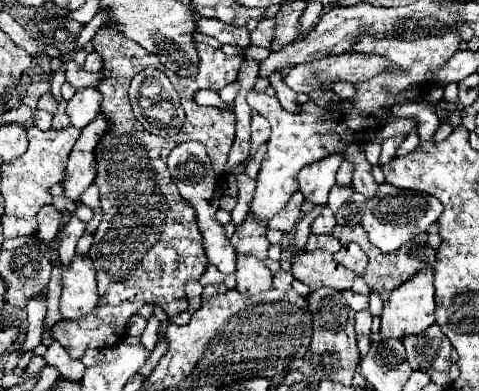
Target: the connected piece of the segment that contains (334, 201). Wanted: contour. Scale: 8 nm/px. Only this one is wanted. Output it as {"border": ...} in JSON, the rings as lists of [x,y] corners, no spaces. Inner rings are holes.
{"border":[[[334,185],[332,187],[332,191],[330,191],[330,197],[328,197],[328,207],[332,209],[332,211],[338,211],[346,201],[348,201],[348,197],[354,193],[354,189],[352,189],[352,185],[348,185],[348,187],[342,187],[342,185]]]}

